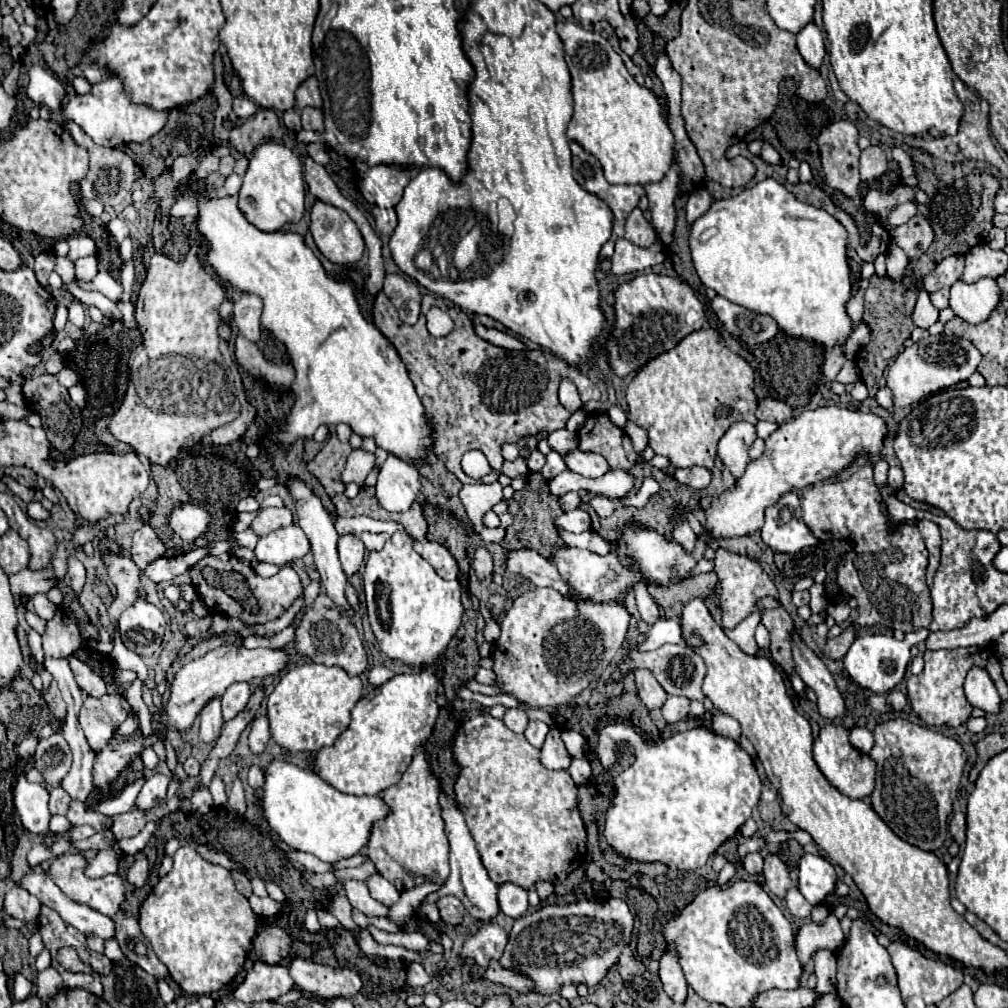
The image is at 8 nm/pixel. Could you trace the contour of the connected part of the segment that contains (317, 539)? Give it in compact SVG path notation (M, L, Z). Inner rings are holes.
M288 476L286 480L286 486L288 486L288 492L294 500L294 512L296 512L296 524L306 532L308 540L310 540L310 546L312 546L312 554L314 554L314 566L316 570L320 572L320 580L322 580L322 586L324 586L324 592L328 594L328 598L346 610L348 618L350 620L356 620L356 614L354 610L348 606L348 600L346 600L346 594L344 594L344 588L346 588L346 574L338 562L338 550L336 550L336 542L338 542L338 532L334 530L334 524L330 520L330 514L324 510L320 498L314 496L314 492L302 482L298 480L296 476Z

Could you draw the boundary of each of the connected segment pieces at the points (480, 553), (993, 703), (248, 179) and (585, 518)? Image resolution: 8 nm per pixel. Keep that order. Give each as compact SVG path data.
M476 546L474 548L474 554L472 554L472 568L474 568L474 574L480 582L484 582L486 578L492 576L494 570L493 557L488 548L484 546Z
M972 666L964 680L964 692L972 706L986 710L988 714L996 714L1000 710L998 690L982 666Z
M272 140L254 148L250 166L244 174L244 184L238 192L242 212L246 218L250 218L250 222L254 222L254 226L274 232L288 222L298 222L304 214L304 194L302 164L290 148Z
M582 508L578 510L572 510L572 512L564 512L558 520L556 520L556 526L566 530L566 532L574 532L574 534L580 534L584 530L590 530L592 528L592 520L590 520L590 514Z

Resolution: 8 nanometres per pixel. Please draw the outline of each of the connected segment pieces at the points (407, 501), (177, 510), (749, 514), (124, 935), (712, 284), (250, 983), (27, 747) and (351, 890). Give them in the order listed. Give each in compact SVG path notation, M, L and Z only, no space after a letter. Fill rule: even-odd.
M388 456L378 474L376 498L388 512L404 512L418 500L420 486L420 474L414 464Z
M190 502L174 506L172 514L170 514L170 528L182 540L188 540L188 542L200 538L208 530L210 522L212 522L210 512L204 510L202 506L190 504Z
M840 406L804 410L768 436L764 456L748 464L744 476L734 488L712 500L712 506L706 510L708 534L714 538L746 536L760 530L764 522L764 510L778 502L782 494L796 492L804 486L838 476L860 454L878 456L886 434L888 426L884 418L874 412L848 410Z
M118 912L114 916L114 922L116 922L116 940L126 958L156 978L168 978L168 968L158 960L150 942L140 932L138 920Z
M766 178L746 188L740 196L716 200L708 214L692 224L690 252L704 286L756 314L772 316L780 332L812 340L824 350L830 350L836 344L844 344L852 332L852 320L846 312L846 302L852 298L846 236L846 228L826 210L796 200L794 194L790 194L780 182ZM708 228L716 228L716 234L702 242L700 234Z
M256 960L254 968L246 974L244 982L232 990L236 1000L246 1004L262 1002L262 1000L276 1000L286 994L294 986L294 980L288 974L286 966L270 966L266 962Z
M35 736L25 738L18 746L16 751L20 760L27 761L35 753L38 744L38 739Z
M350 880L350 882L344 882L344 888L346 888L346 896L354 908L366 912L368 916L386 916L388 908L382 906L378 900L370 898L370 892L364 882Z

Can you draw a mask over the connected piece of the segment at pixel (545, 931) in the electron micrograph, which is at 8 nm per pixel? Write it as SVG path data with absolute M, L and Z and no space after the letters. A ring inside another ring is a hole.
M610 898L610 902L580 900L568 906L544 906L514 922L500 966L528 976L538 994L556 994L564 984L594 986L618 962L622 948L630 944L632 932L634 914L620 898Z

